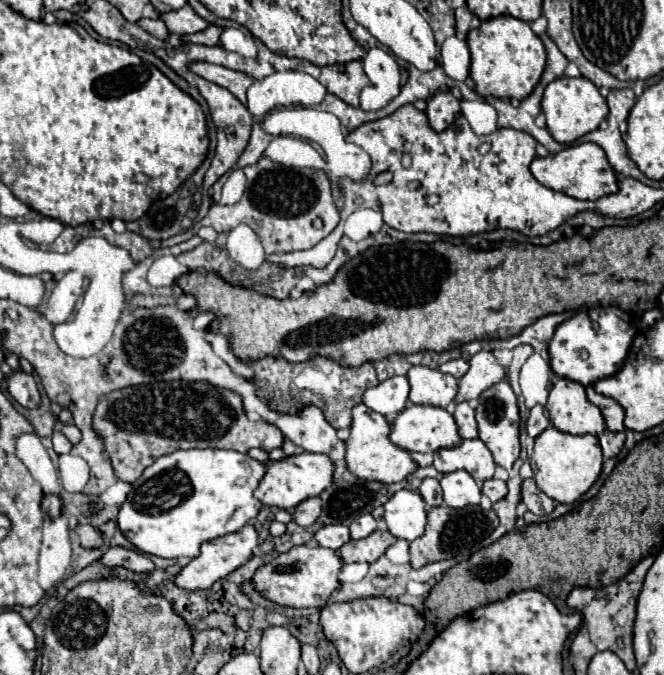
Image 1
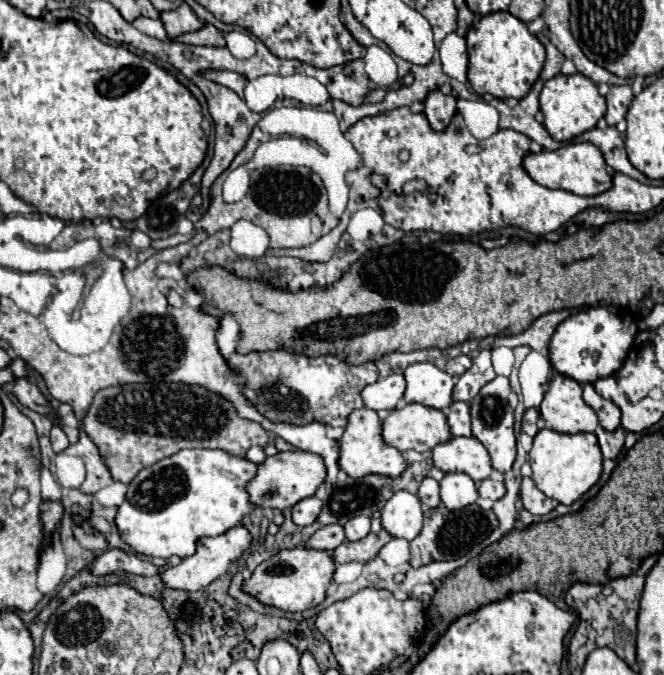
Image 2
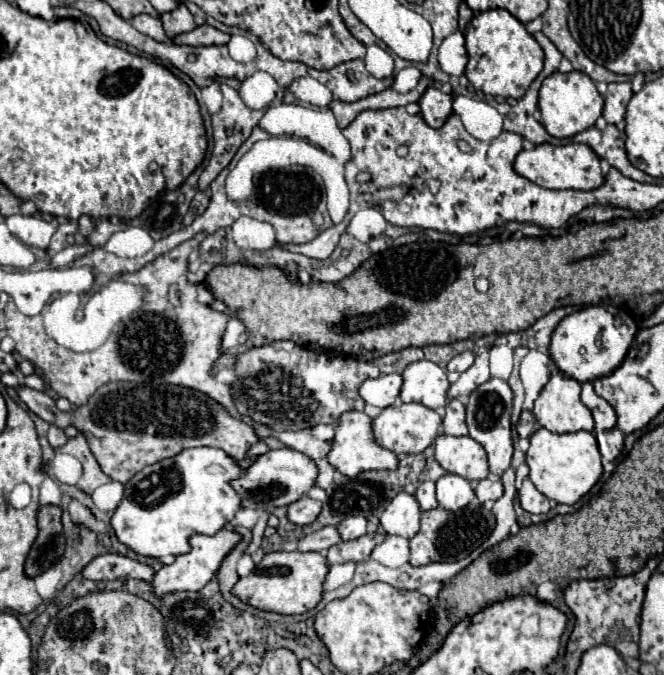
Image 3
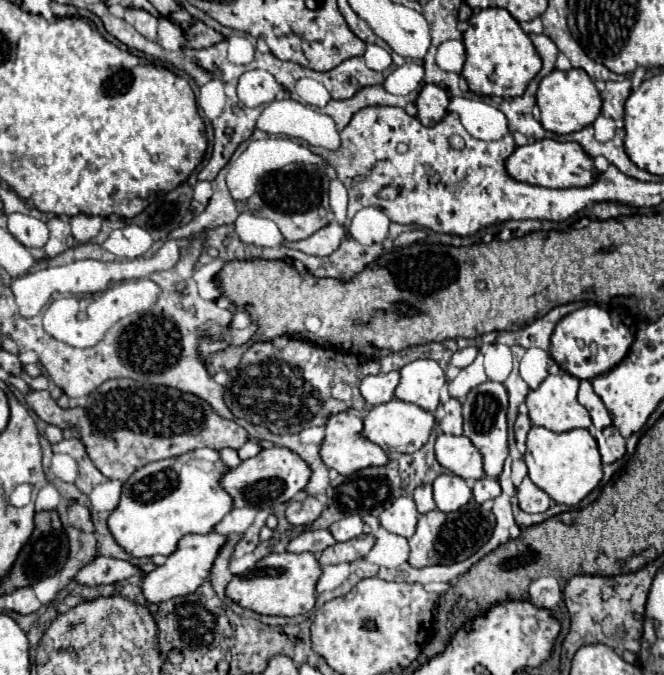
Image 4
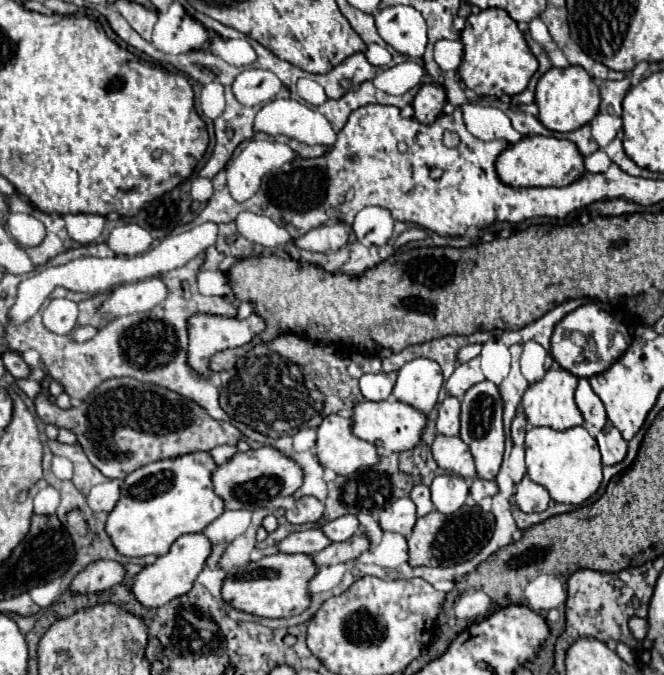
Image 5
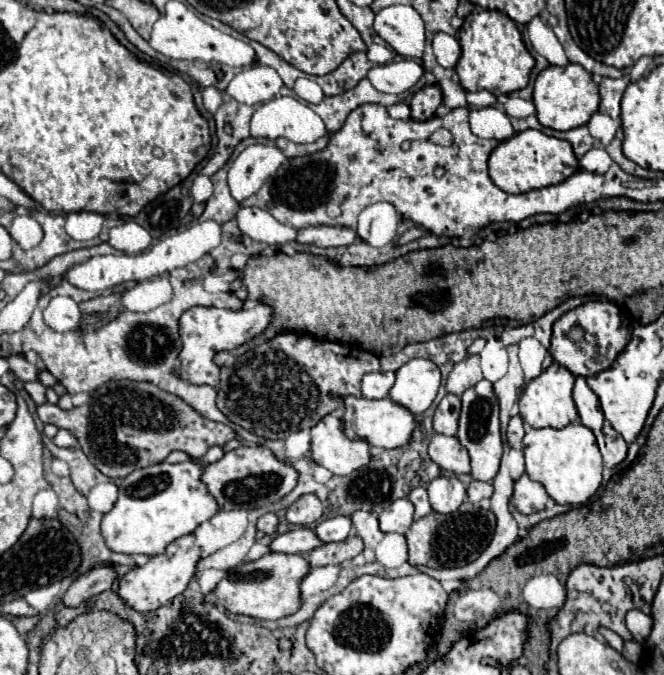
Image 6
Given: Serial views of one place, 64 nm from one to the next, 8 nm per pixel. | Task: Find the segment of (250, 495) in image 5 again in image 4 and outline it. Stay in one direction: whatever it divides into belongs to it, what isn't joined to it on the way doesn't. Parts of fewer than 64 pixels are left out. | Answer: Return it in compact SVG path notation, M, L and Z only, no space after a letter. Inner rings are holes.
M268 448L262 450L258 456L244 460L238 468L230 468L224 474L224 490L234 498L236 508L260 508L260 506L270 506L270 504L284 504L292 500L298 492L302 492L308 486L308 480L312 476L310 466L292 450L288 448Z

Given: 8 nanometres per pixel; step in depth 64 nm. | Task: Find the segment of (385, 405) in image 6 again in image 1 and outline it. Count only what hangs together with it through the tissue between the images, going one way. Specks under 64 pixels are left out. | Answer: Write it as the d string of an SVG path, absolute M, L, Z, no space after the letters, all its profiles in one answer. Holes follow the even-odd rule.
M412 404L398 414L392 422L392 442L410 452L436 452L440 448L456 448L462 444L462 436L458 432L458 424L454 416L438 406L418 406Z

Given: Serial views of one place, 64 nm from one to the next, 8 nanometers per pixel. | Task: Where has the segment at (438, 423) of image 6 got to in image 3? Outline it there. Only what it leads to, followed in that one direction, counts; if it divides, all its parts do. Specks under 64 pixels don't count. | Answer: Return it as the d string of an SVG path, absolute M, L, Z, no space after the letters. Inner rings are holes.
M450 400L446 404L446 414L442 420L444 434L452 436L468 436L468 426L466 426L466 406L460 400Z

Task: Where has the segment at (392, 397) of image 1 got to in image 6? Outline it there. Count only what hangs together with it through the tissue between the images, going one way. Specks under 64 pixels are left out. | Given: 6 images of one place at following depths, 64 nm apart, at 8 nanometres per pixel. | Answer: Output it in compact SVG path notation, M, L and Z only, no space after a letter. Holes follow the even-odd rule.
M372 372L362 378L362 396L386 398L394 386L394 372Z

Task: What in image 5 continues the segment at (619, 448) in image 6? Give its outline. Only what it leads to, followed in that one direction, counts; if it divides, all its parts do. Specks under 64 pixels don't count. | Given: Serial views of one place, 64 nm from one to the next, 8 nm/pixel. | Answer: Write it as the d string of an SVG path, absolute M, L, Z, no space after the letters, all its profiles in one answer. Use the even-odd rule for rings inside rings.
M606 424L598 436L598 446L602 452L602 462L606 466L612 466L616 462L622 462L622 458L626 456L626 440L620 436L620 432L616 432L616 428L612 424Z

